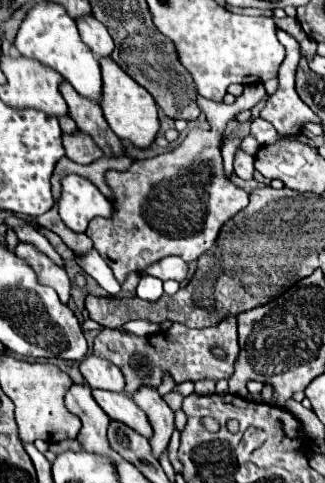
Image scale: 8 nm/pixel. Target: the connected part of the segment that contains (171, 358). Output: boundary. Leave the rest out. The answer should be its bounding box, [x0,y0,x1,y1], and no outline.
[94,317,240,395]

